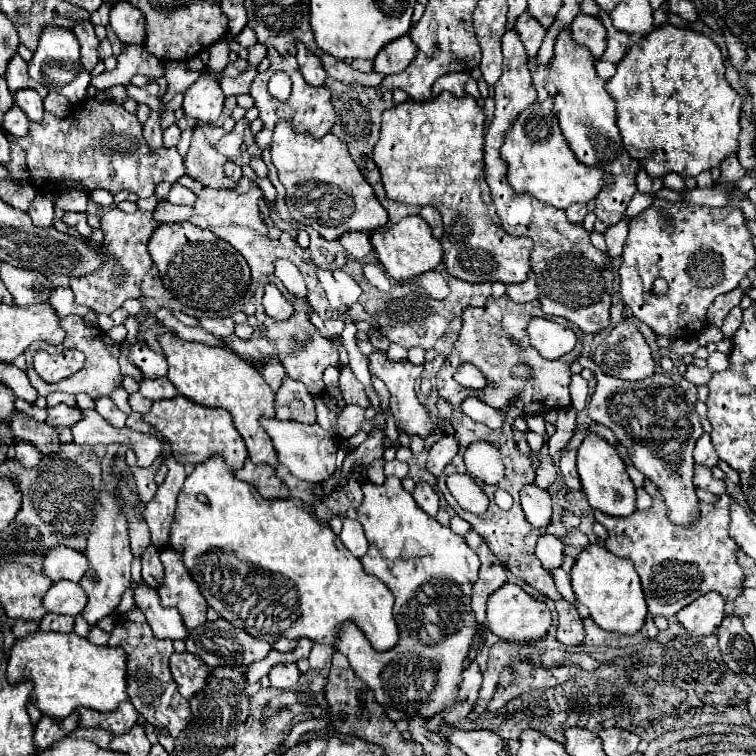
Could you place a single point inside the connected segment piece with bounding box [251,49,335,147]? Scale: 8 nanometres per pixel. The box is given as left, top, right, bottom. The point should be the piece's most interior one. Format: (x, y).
(309, 110)

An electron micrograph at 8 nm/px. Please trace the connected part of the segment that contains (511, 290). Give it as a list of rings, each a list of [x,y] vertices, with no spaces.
[[[533,271],[529,273],[527,281],[507,285],[507,295],[509,295],[513,301],[517,301],[517,303],[527,303],[527,301],[537,299],[537,285],[535,285]]]

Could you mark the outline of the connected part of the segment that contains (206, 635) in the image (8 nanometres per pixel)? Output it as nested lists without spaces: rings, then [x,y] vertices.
[[[219,619],[219,621],[207,621],[205,625],[189,631],[189,637],[185,641],[187,651],[201,657],[209,667],[221,667],[221,665],[239,665],[239,667],[247,667],[255,661],[261,661],[267,657],[267,653],[271,651],[271,645],[267,641],[261,639],[253,639],[249,633],[245,633],[243,629],[233,627],[229,621]]]

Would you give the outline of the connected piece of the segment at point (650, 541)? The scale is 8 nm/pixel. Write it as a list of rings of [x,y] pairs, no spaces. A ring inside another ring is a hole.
[[[647,483],[647,493],[655,499],[651,509],[635,511],[629,517],[611,517],[595,511],[595,521],[609,531],[605,547],[613,555],[633,561],[641,577],[649,613],[671,619],[709,591],[721,593],[727,603],[737,599],[745,575],[735,559],[739,547],[729,537],[729,495],[721,495],[717,505],[701,503],[701,517],[695,521],[697,525],[681,527],[667,519],[663,497],[653,483]]]

